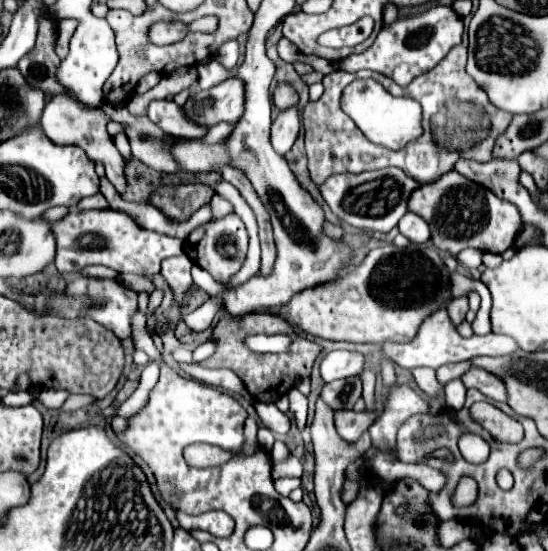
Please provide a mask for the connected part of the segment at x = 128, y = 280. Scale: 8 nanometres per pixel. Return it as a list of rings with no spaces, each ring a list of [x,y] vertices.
[[[124,274],[124,284],[128,287],[131,286],[131,289],[136,293],[147,292],[148,295],[155,290],[155,286],[151,280],[145,279],[143,276],[135,275],[135,274]]]

